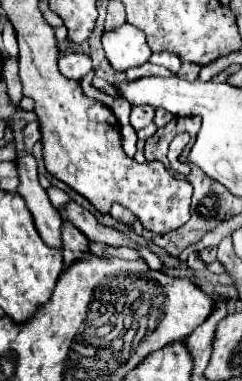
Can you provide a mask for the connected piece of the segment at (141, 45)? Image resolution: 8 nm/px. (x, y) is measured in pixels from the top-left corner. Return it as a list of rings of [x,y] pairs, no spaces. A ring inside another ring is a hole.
[[[130,24],[114,28],[112,32],[106,32],[102,36],[102,46],[112,68],[120,72],[140,66],[148,62],[148,58],[152,56],[152,50],[146,44],[144,32],[140,32]]]

